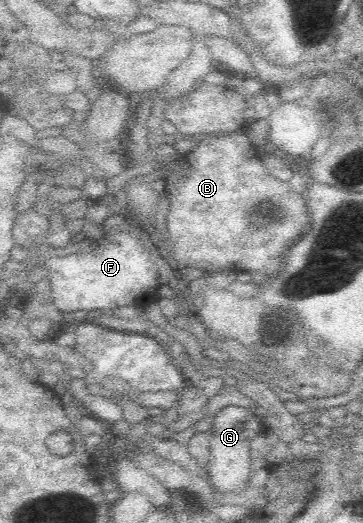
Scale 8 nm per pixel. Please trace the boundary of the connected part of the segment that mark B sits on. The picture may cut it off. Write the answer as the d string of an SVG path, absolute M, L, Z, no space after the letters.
M244 132L208 134L168 169L164 189L167 200L163 206L166 209L166 203L170 203L170 211L166 213L167 225L150 241L157 253L176 259L171 262L179 274L185 269L196 268L205 272L228 269L234 273L256 271L257 274L276 276L280 269L284 269L288 249L312 229L303 188L296 183L288 185L274 179L254 151L254 145Z

